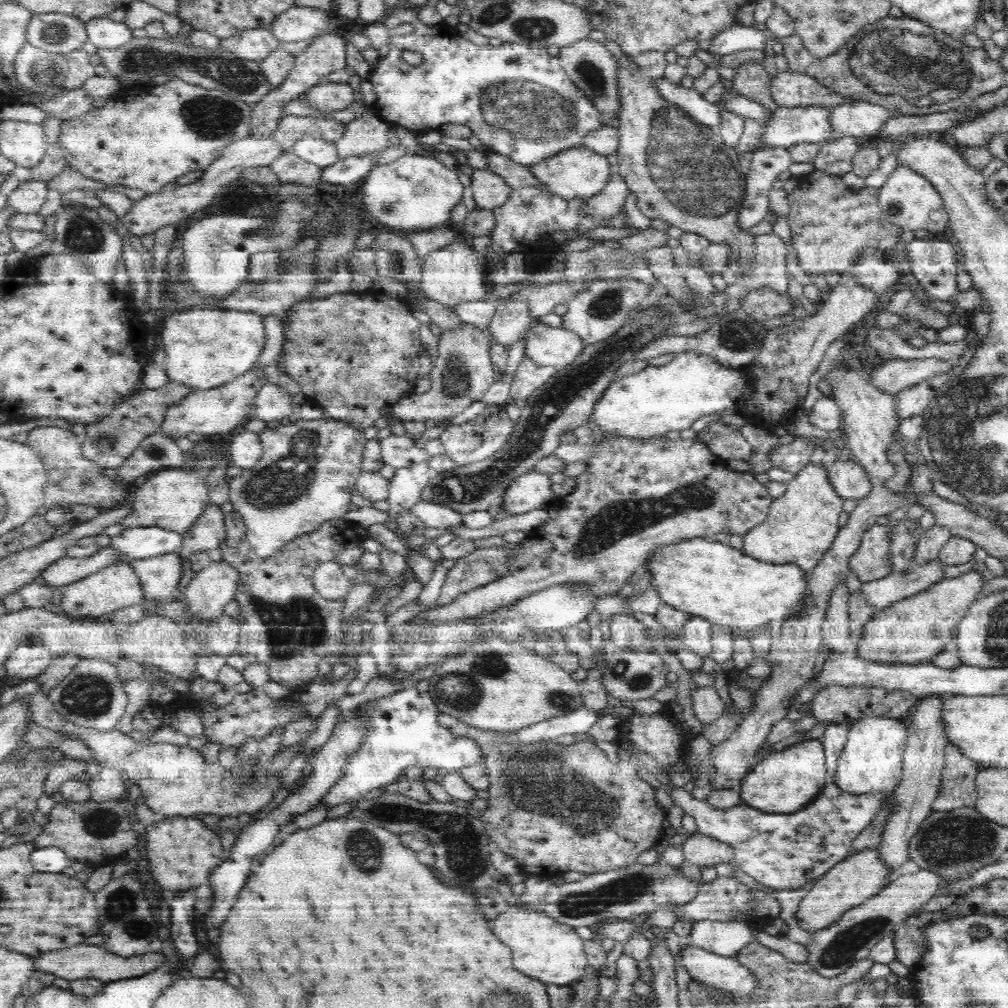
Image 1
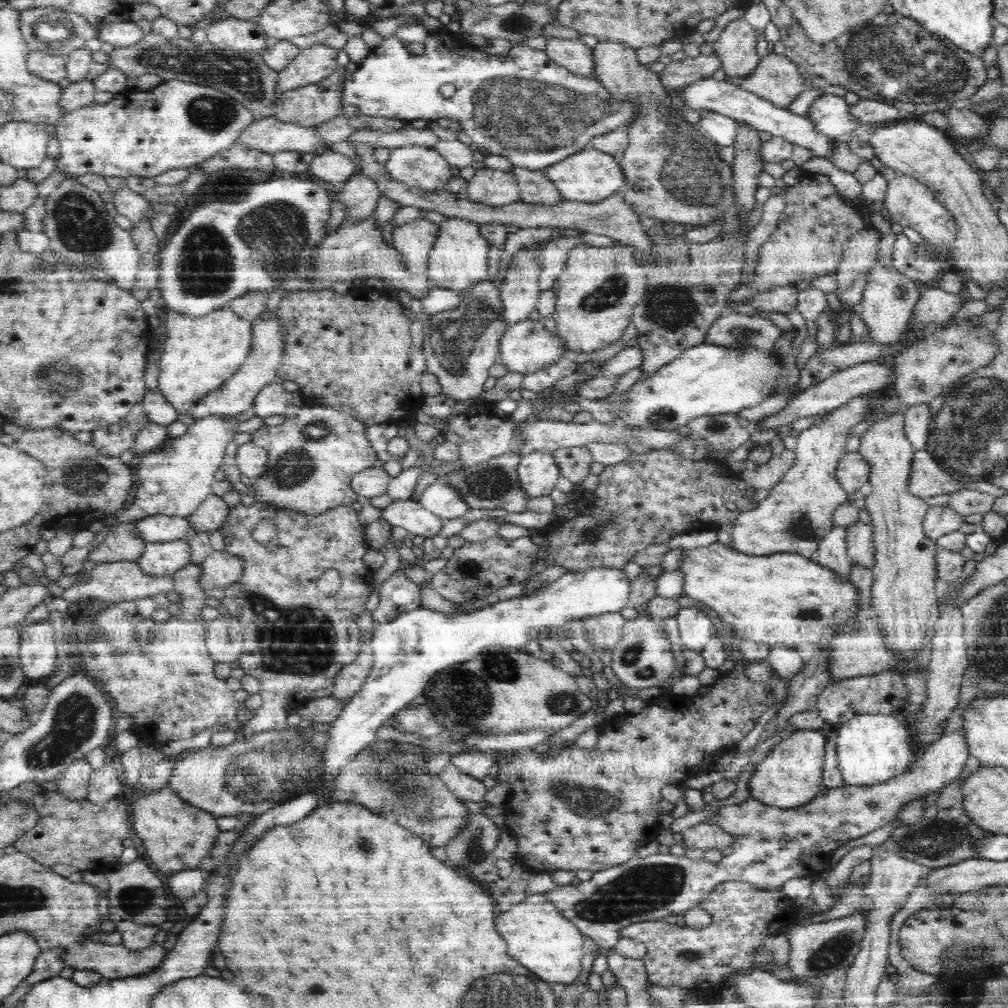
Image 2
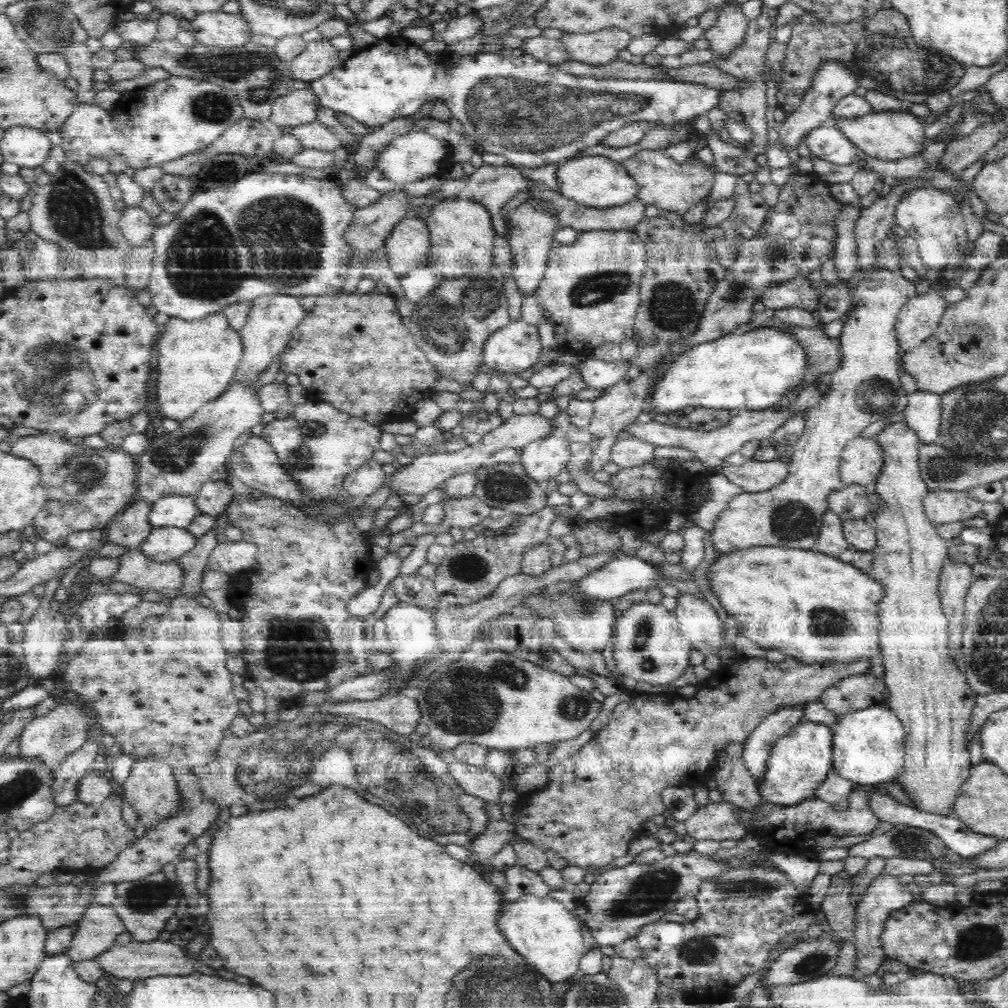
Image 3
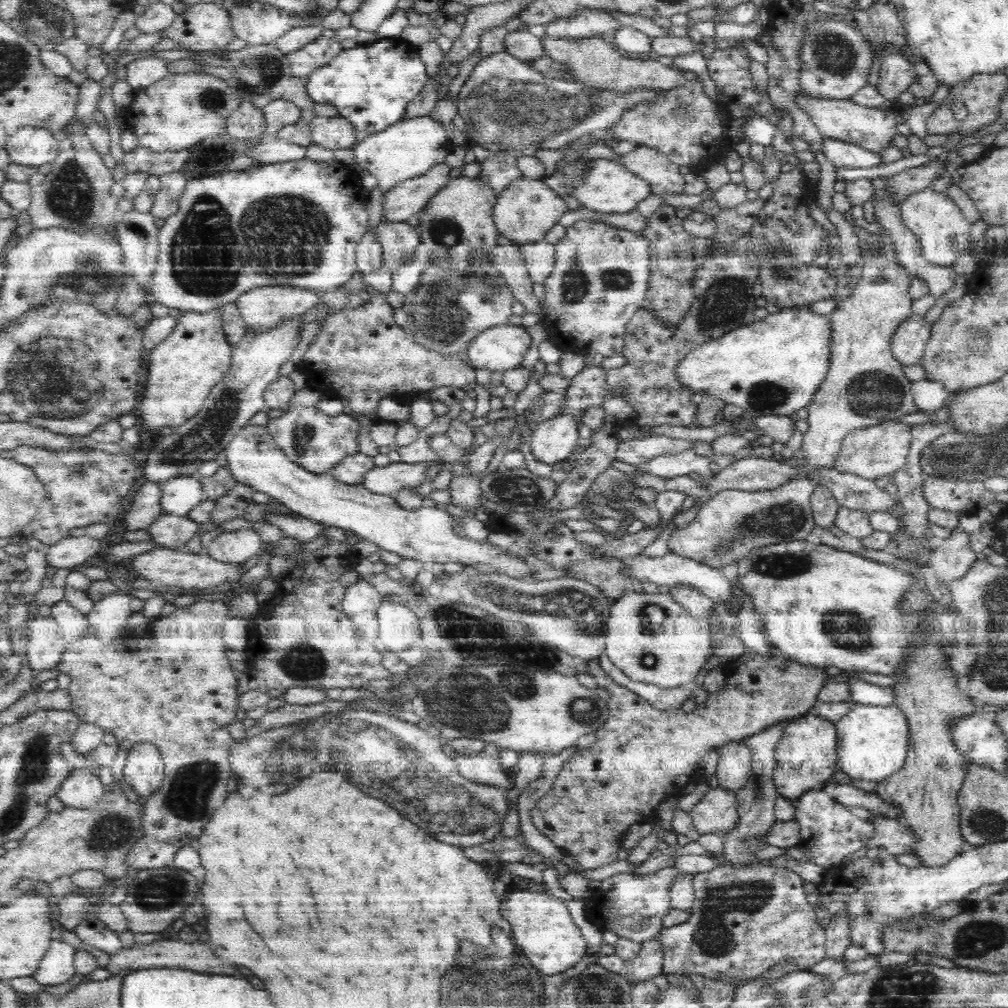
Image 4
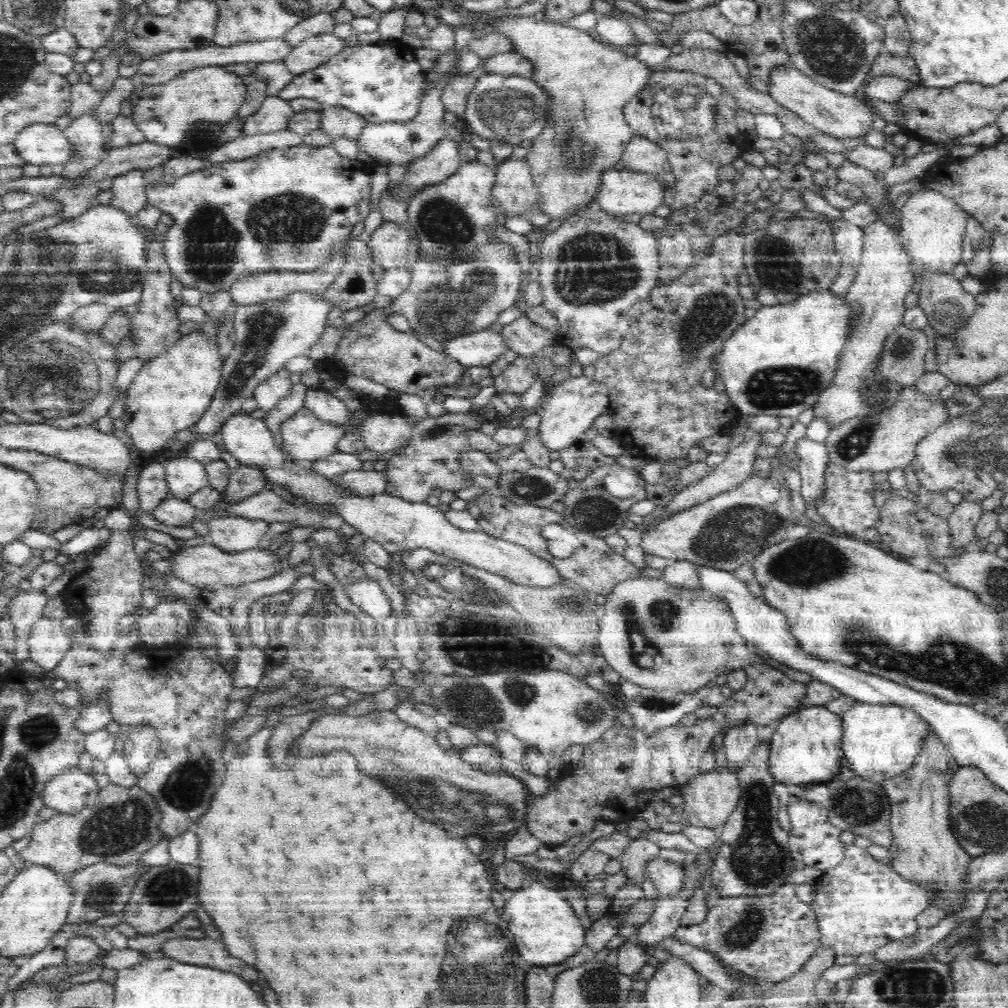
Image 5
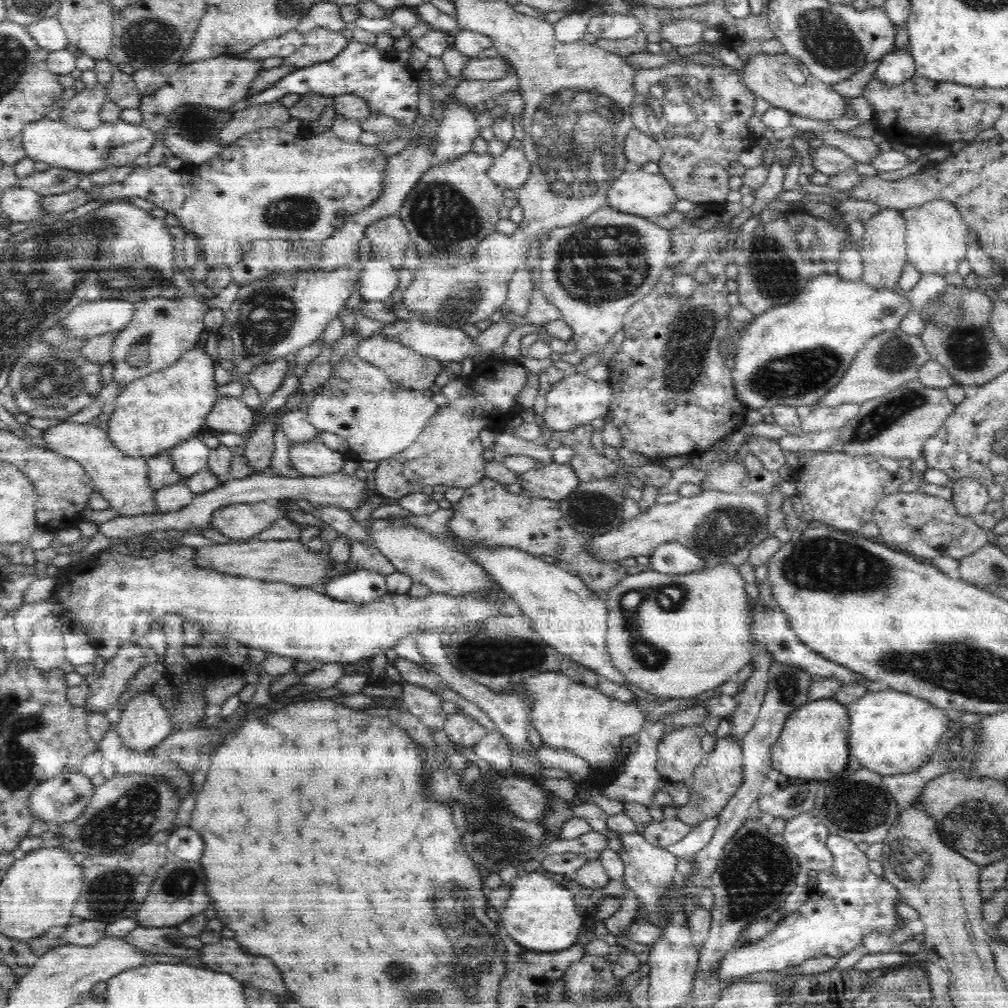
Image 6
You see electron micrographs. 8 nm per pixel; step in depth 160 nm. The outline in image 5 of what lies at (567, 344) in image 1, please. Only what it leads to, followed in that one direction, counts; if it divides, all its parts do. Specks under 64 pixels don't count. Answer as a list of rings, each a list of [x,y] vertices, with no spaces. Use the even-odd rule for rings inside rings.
[[[492,330],[475,331],[442,342],[442,353],[466,367],[488,367],[506,350],[504,338]]]

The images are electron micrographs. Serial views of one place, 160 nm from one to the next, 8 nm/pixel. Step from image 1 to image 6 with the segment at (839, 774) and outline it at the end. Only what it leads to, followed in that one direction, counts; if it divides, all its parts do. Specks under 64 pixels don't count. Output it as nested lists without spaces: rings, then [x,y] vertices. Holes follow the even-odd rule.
[[[894,689],[866,693],[847,708],[849,716],[848,748],[850,757],[858,758],[862,767],[882,776],[903,775],[924,766],[936,752],[942,734],[948,730],[952,717],[947,709],[938,708],[926,699],[921,699]]]

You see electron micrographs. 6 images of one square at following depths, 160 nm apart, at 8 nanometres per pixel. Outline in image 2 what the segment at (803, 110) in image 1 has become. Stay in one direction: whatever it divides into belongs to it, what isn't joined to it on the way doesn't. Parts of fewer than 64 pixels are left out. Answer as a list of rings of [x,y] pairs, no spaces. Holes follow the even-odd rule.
[[[828,93],[812,102],[807,116],[821,134],[846,143],[854,153],[869,161],[875,156],[869,145],[874,130],[871,126],[862,127],[862,121],[850,113],[850,106],[844,97]]]

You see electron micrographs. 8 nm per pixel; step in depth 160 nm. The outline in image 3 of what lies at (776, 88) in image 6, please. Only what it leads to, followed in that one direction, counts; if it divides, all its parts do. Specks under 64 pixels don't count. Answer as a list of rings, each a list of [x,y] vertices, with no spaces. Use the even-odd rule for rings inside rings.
[[[872,112],[854,118],[834,117],[833,123],[840,129],[850,142],[857,148],[863,150],[866,155],[878,157],[878,159],[888,159],[888,161],[906,158],[915,158],[922,150],[926,149],[926,138],[922,123],[918,122],[918,117],[910,112]]]

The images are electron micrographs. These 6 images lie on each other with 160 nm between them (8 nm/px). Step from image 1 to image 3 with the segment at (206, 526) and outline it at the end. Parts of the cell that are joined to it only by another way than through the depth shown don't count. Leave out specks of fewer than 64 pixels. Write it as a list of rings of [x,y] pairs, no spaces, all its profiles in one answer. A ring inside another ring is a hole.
[[[208,480],[200,491],[195,494],[196,505],[200,513],[206,513],[216,518],[227,510],[229,502],[235,497],[235,489],[226,481],[214,482]]]

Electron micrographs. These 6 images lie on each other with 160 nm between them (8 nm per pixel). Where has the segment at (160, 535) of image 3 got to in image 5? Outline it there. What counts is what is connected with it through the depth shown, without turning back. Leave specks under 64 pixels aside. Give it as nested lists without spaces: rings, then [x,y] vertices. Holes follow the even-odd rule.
[[[169,495],[157,504],[152,514],[158,522],[166,526],[187,526],[198,518],[200,510],[192,506],[188,500]]]

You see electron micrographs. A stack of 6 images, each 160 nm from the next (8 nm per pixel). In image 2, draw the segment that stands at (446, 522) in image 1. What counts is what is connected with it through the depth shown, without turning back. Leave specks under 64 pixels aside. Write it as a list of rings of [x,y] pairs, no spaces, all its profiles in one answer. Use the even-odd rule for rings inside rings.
[[[439,480],[423,491],[418,502],[426,510],[443,519],[460,518],[469,510],[469,506],[456,494],[456,490]]]

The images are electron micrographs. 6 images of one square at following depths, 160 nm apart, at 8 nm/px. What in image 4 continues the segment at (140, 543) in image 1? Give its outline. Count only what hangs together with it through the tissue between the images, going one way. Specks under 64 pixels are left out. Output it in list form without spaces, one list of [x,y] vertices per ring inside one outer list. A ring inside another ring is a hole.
[[[176,476],[174,480],[169,480],[162,484],[162,510],[164,513],[186,516],[189,510],[192,510],[197,504],[207,498],[206,490],[203,485],[192,476]]]

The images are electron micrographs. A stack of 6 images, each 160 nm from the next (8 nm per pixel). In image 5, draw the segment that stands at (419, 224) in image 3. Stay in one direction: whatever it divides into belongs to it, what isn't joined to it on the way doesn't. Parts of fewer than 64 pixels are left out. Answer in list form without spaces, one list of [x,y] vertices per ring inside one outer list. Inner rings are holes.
[[[383,220],[372,232],[368,245],[371,247],[374,262],[389,269],[398,266],[394,260],[406,260],[410,243],[410,233],[404,226]]]

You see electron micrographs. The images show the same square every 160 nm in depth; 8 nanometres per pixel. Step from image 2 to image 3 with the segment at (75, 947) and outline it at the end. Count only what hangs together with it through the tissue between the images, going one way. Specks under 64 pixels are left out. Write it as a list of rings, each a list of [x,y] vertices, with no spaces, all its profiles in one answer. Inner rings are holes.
[[[154,939],[147,943],[131,940],[126,946],[112,946],[107,952],[101,953],[94,960],[108,974],[112,974],[116,978],[128,978],[133,983],[155,976],[186,976],[194,972],[216,975],[216,970],[206,966],[200,958],[196,957],[196,960],[191,960],[185,948],[175,946],[170,940]]]

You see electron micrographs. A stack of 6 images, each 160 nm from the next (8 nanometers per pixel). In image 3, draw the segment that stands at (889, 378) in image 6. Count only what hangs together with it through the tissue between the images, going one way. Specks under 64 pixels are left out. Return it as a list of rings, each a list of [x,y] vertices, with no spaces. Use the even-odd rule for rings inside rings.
[[[940,287],[908,300],[898,315],[895,330],[902,355],[932,337],[938,329],[942,313],[948,307],[949,303],[943,299]]]

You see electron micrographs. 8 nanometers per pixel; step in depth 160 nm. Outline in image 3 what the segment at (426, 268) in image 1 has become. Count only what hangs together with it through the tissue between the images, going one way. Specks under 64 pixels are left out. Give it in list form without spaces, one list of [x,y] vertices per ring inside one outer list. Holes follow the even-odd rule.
[[[468,193],[460,197],[445,198],[428,209],[424,218],[429,230],[431,250],[430,265],[436,267],[444,279],[458,279],[490,271],[493,261],[495,237],[491,214],[482,203],[474,201]]]

